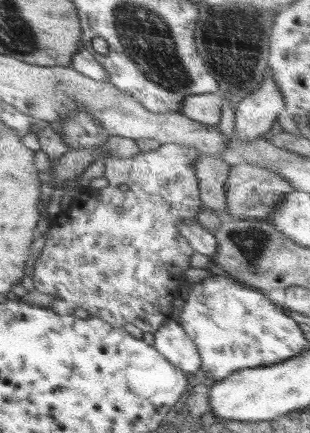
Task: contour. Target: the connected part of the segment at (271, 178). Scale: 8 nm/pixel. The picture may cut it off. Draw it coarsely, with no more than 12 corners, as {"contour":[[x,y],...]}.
{"contour":[[251,163],[225,181],[227,214],[266,219],[291,182]]}

